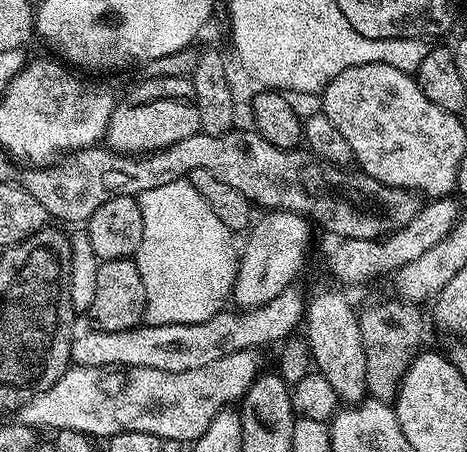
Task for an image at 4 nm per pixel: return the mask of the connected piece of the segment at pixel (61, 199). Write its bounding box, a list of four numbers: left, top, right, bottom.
[18,127,422,241]

